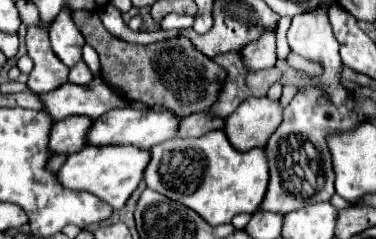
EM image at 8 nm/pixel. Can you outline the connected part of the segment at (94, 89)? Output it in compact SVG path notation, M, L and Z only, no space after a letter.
M96 77L88 85L64 83L56 91L40 95L40 99L42 99L46 111L56 121L66 119L70 115L86 115L90 119L98 119L100 115L104 115L112 109L130 105L130 101L124 99L124 95L120 95L120 91L116 91L116 87L102 83L100 77Z

